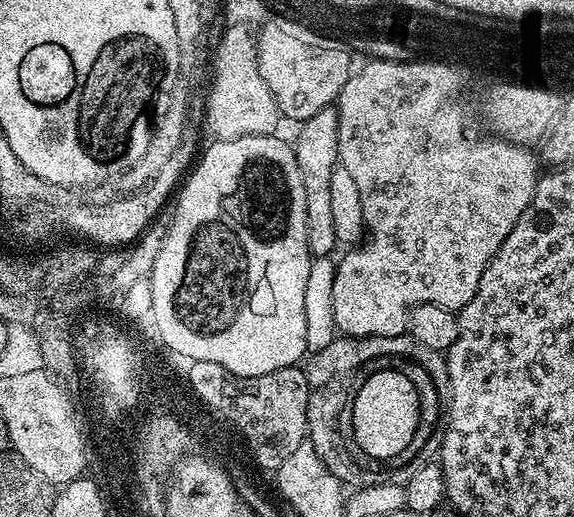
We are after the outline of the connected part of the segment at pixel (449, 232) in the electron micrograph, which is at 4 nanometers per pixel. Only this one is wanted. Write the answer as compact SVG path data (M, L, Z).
M371 59L371 60L368 60L368 61L367 61L367 62L366 62L366 63L367 63L367 64L368 64L368 65L363 65L363 66L361 66L361 67L360 67L360 69L359 69L359 66L358 66L358 68L356 68L356 69L355 69L355 70L354 70L354 72L352 72L352 75L351 75L351 77L350 77L350 78L349 78L349 79L348 79L348 81L347 81L347 82L346 82L346 83L345 83L345 87L344 87L344 88L343 88L343 89L342 89L342 91L341 91L341 92L340 92L340 93L339 93L339 99L338 99L338 102L337 102L337 108L338 108L338 111L339 111L339 122L338 122L338 123L337 123L337 143L338 143L338 144L339 144L339 165L340 165L340 166L341 166L341 168L343 168L343 169L344 169L344 170L345 170L345 171L349 171L349 175L350 175L350 177L352 177L352 179L353 179L353 183L357 183L357 195L359 195L359 196L360 196L360 197L361 197L361 211L362 211L362 212L363 212L363 227L364 227L364 230L365 230L365 236L364 236L364 238L363 238L363 240L362 240L362 242L361 242L361 247L351 247L351 248L348 248L348 249L347 249L347 250L346 250L346 252L344 252L344 253L347 253L347 254L345 254L345 255L344 255L344 257L343 257L343 258L341 258L341 259L340 259L340 258L338 258L338 261L337 261L337 264L336 264L336 267L335 267L335 278L334 278L334 279L333 279L333 319L334 319L334 320L335 320L335 327L336 327L336 330L338 330L338 332L339 332L339 333L340 333L340 334L342 334L342 336L345 336L345 337L365 337L365 336L395 336L395 335L401 335L401 334L403 334L403 333L404 333L404 334L406 334L406 333L407 333L407 332L408 332L408 329L409 329L409 317L408 317L408 313L409 313L409 311L410 311L410 310L412 310L412 309L414 309L414 308L415 308L415 306L417 306L417 305L436 305L436 306L437 306L437 307L445 307L445 308L446 308L446 309L449 309L449 310L452 310L452 311L458 311L458 310L461 310L461 309L463 309L463 308L464 308L464 307L465 307L465 303L469 303L469 302L470 302L470 301L471 301L471 300L472 300L472 299L473 299L473 295L474 295L474 294L475 294L475 292L476 292L476 291L477 291L477 283L481 283L481 275L482 275L482 274L483 274L483 272L484 272L484 271L485 271L485 267L486 267L486 266L487 266L487 265L488 265L488 264L489 264L489 262L491 262L491 260L492 260L492 259L493 259L493 255L497 255L497 251L498 251L498 250L499 250L499 248L500 248L500 247L501 247L501 243L505 243L505 239L506 239L506 238L507 238L507 236L508 236L508 235L509 235L509 231L513 231L513 227L514 227L514 226L515 226L515 224L516 224L516 223L517 223L517 219L521 219L521 215L522 215L522 214L523 214L523 212L524 212L524 211L525 211L525 207L529 207L529 203L530 203L530 202L531 202L531 200L532 200L532 199L533 199L533 191L534 191L534 190L535 190L535 185L536 185L536 183L537 183L537 182L538 182L538 181L539 181L539 179L540 179L540 176L541 176L541 168L540 168L540 169L539 169L539 165L540 165L540 162L539 162L539 161L538 161L538 160L537 160L537 157L536 157L536 161L537 161L537 162L535 162L535 157L534 157L534 155L533 155L533 154L531 154L531 152L532 152L532 150L531 150L531 149L530 149L530 148L527 148L527 147L524 147L524 146L521 146L521 145L516 145L516 144L515 144L515 142L513 142L513 141L509 141L509 140L506 140L506 139L504 139L504 138L502 138L502 137L500 137L500 136L498 136L498 135L492 135L492 137L482 137L482 135L481 135L481 134L479 134L479 133L474 133L474 131L473 131L473 130L471 130L471 125L470 125L470 123L469 123L469 122L467 122L467 113L466 113L466 111L465 111L465 110L463 110L463 109L462 109L462 107L461 107L461 106L459 106L459 73L458 73L458 71L457 71L457 70L455 70L455 69L450 69L450 67L449 67L449 66L447 66L447 65L446 65L446 63L445 63L445 62L443 62L443 61L421 61L421 60L422 60L422 59L412 59L412 60L408 60L408 61L393 61L393 60L376 60L376 59Z

